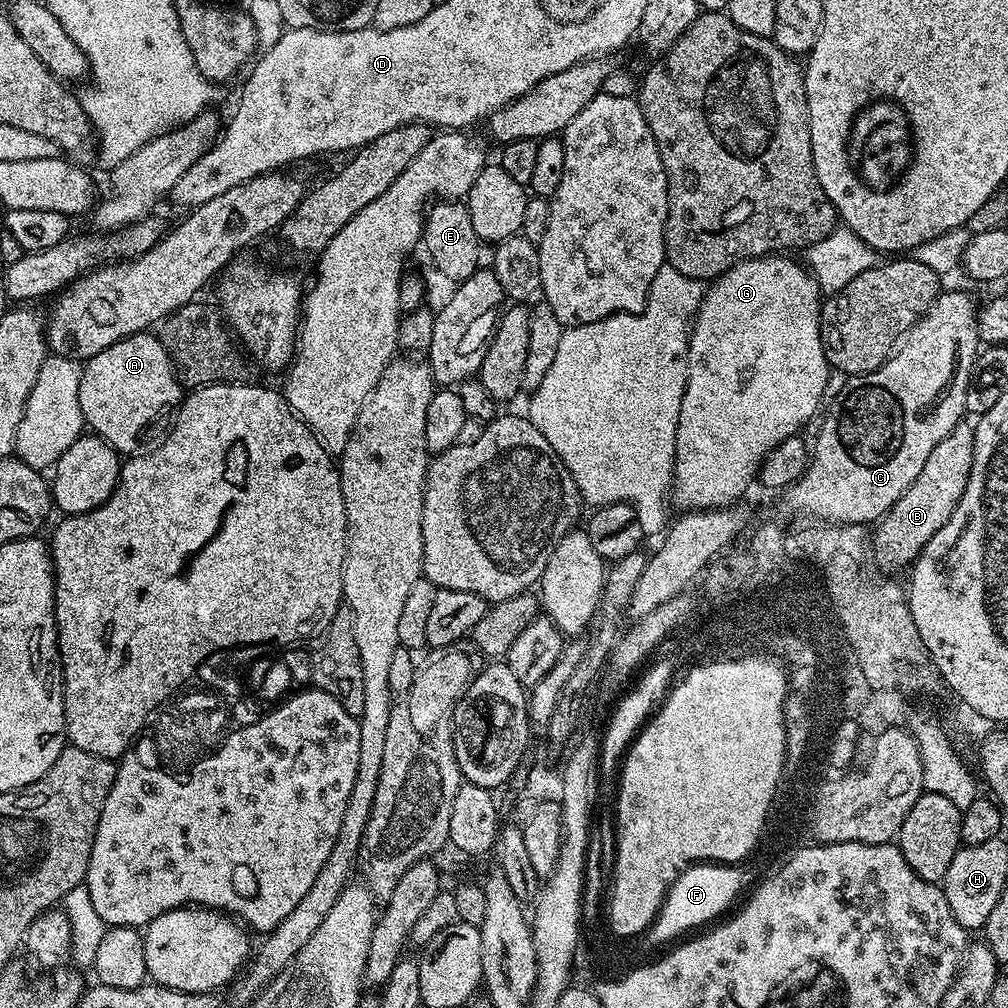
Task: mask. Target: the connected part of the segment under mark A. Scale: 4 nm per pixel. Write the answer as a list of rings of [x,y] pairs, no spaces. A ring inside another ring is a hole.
[[[147,331],[136,332],[133,336],[122,338],[106,350],[94,354],[83,361],[78,386],[78,406],[82,406],[82,418],[85,425],[95,435],[101,436],[110,447],[121,454],[132,454],[137,451],[136,435],[163,410],[167,404],[179,405],[182,399],[182,385],[176,379],[176,371],[172,369],[170,358],[161,346],[155,334]]]

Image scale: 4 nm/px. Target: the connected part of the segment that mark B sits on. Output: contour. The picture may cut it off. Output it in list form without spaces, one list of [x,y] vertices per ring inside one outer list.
[[[961,422],[934,446],[930,458],[926,458],[926,466],[922,466],[918,478],[910,482],[910,486],[900,495],[898,502],[884,516],[880,517],[876,528],[876,556],[884,568],[904,568],[916,560],[920,552],[946,526],[950,514],[954,514],[954,506],[962,498],[962,490],[966,490],[966,482],[970,478],[970,466],[974,454],[975,427],[971,423]]]

